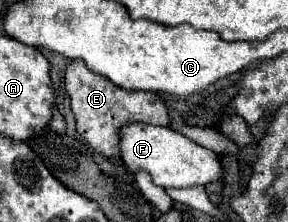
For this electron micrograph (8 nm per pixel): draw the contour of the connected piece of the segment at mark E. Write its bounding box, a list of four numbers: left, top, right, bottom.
[66,59,170,157]

